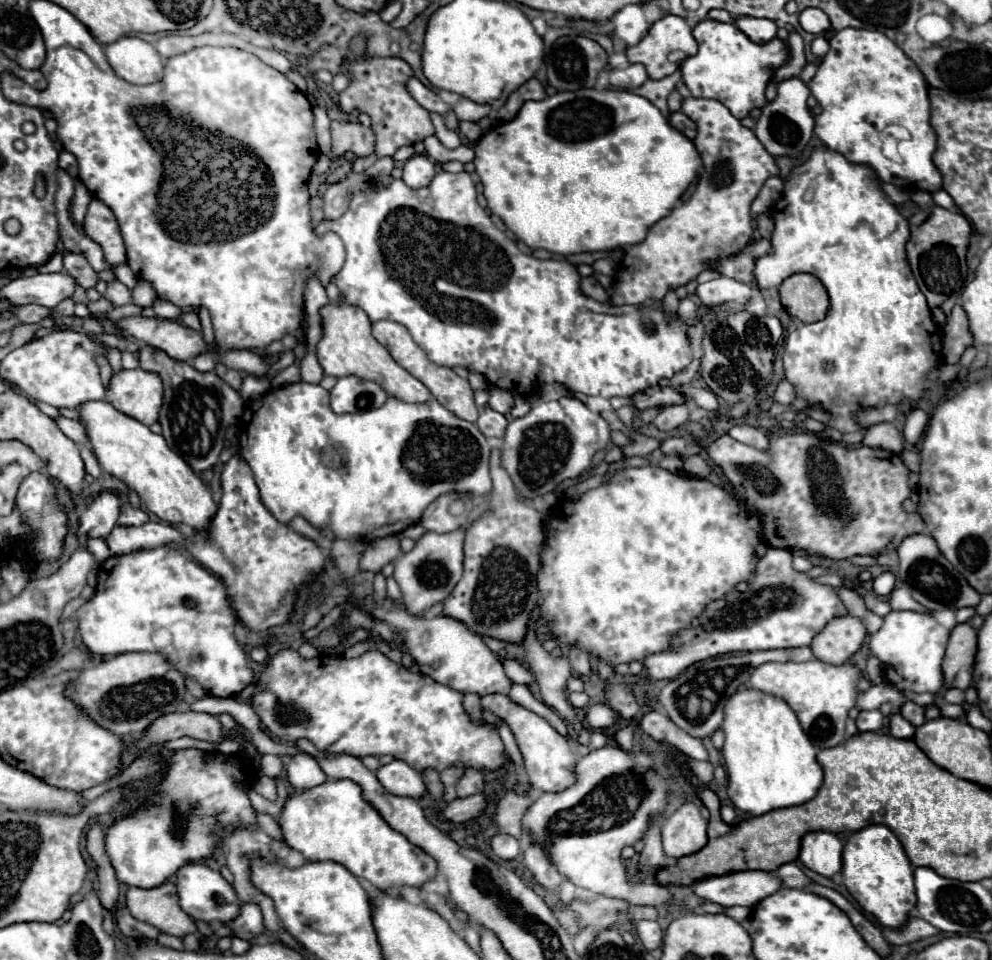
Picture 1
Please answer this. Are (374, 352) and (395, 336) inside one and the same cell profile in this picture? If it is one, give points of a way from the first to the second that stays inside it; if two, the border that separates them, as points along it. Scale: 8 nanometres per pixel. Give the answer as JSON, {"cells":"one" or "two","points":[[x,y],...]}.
{"cells":"two","points":[[372,323],[372,335],[375,337],[375,340],[387,348],[391,358],[399,366],[405,368],[411,376],[420,380],[429,389],[432,399]]}

